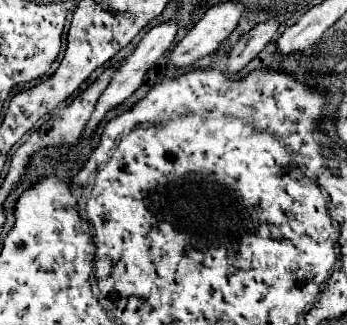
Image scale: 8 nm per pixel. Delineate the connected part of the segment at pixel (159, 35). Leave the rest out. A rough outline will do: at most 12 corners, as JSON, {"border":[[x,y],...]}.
{"border":[[179,23],[153,27],[101,93],[83,137],[139,89],[169,53]]}

